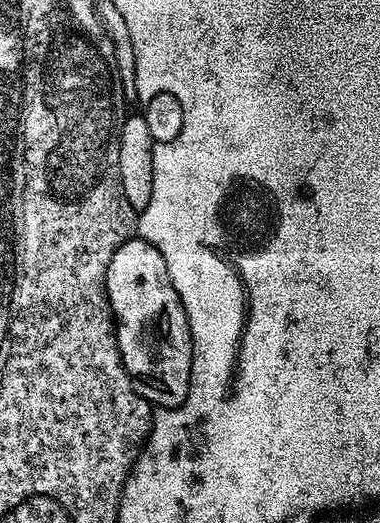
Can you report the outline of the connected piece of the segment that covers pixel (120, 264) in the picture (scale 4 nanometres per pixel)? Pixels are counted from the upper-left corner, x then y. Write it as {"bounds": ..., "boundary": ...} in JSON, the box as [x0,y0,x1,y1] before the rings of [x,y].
{"bounds":[107,239,191,409],"boundary":[[[128,239],[117,253],[113,253],[113,261],[109,261],[107,266],[107,300],[111,303],[111,314],[117,328],[123,367],[132,378],[135,392],[159,409],[181,405],[187,396],[187,382],[191,376],[191,334],[183,300],[169,281],[165,257],[161,257],[161,253],[144,239]]]}

